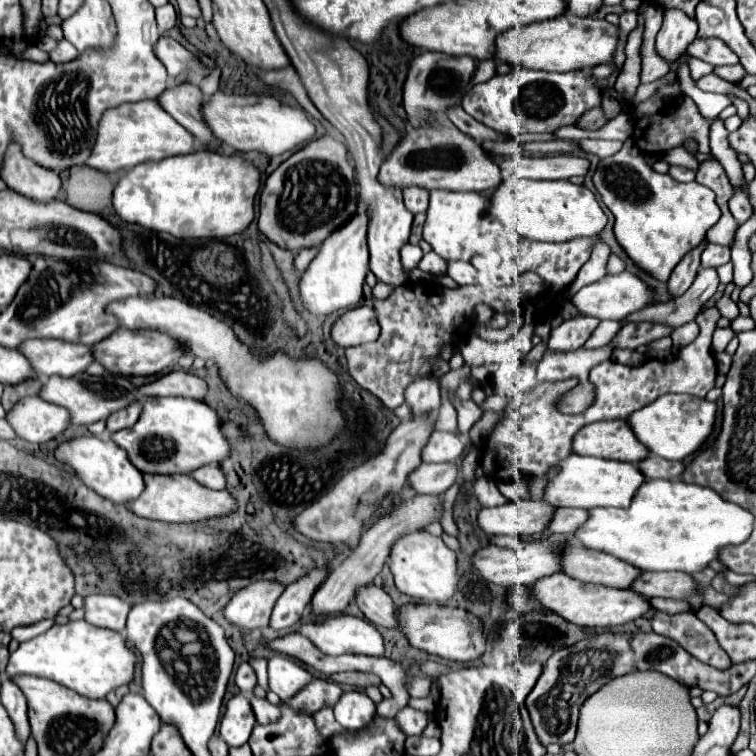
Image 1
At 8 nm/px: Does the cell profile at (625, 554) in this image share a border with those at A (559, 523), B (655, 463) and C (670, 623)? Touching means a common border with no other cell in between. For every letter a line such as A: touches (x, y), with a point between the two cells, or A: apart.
A: touches (583, 523)
B: touches (664, 478)
C: apart

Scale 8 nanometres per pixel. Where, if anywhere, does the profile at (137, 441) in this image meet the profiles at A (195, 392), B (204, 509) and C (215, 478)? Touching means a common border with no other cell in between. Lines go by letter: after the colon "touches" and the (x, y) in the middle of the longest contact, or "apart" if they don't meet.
A: touches (173, 396)
B: touches (166, 474)
C: touches (204, 466)

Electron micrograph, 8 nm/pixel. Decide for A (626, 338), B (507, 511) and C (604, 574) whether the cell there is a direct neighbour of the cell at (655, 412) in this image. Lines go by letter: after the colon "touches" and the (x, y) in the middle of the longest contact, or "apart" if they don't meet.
A: apart
B: apart
C: apart

